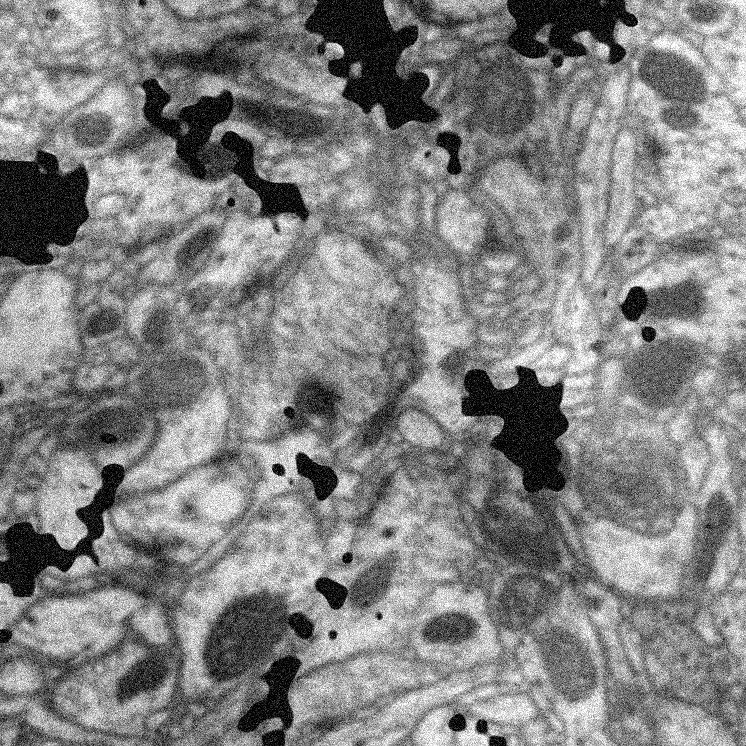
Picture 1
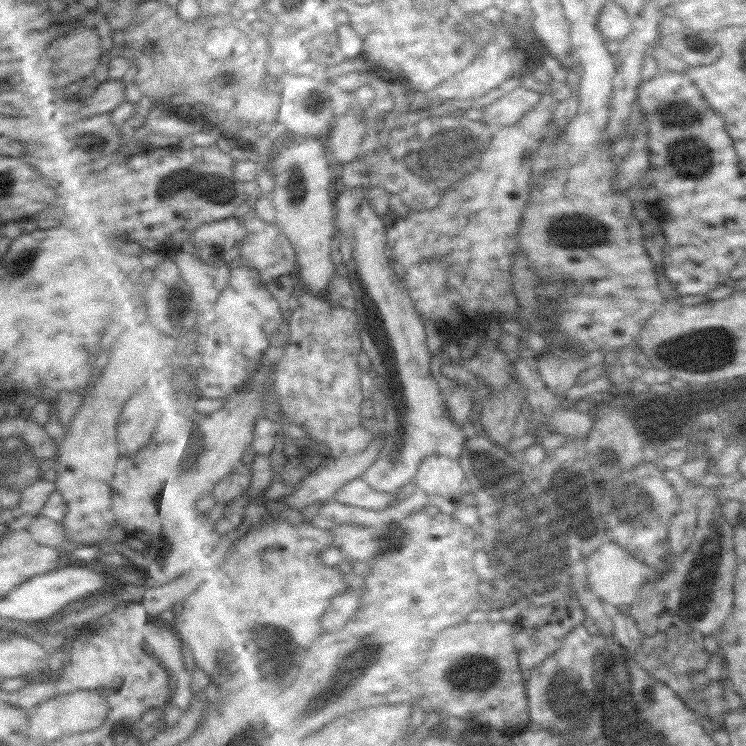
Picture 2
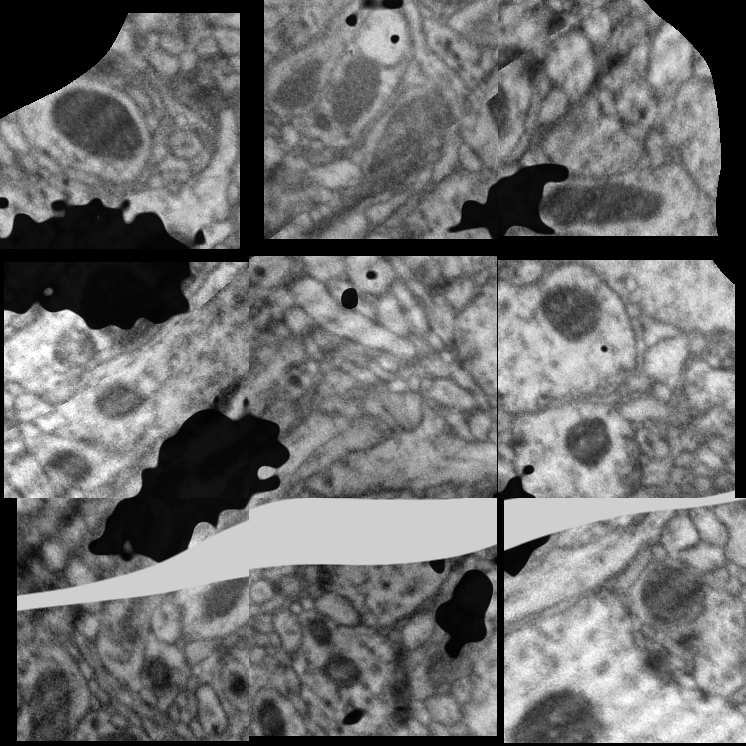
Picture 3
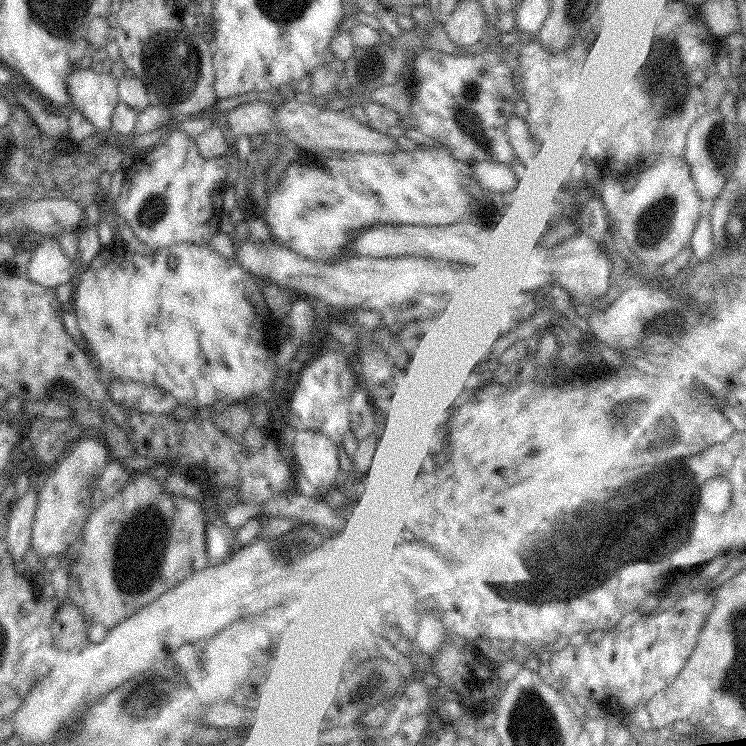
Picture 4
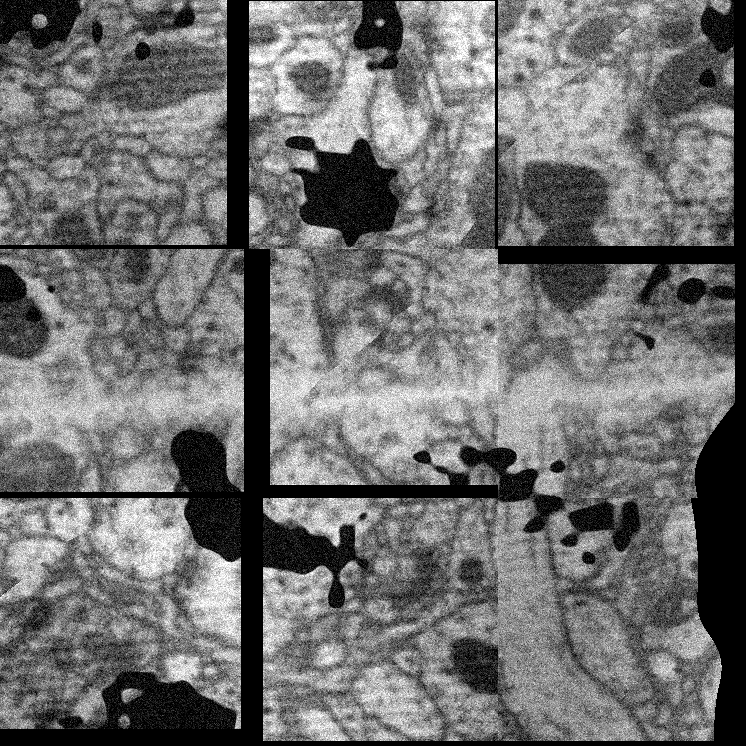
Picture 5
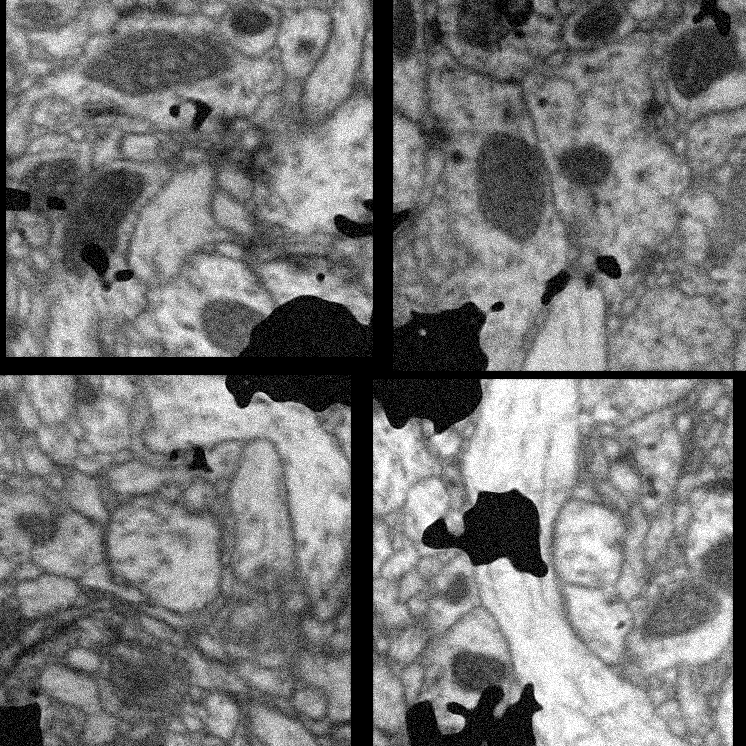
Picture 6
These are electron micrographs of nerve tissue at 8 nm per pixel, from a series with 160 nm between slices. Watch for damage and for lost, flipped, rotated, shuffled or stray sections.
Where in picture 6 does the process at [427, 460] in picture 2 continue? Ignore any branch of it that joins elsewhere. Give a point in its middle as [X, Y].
[425, 507]

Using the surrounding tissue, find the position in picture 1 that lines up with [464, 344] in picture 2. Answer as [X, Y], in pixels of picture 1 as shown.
[484, 345]

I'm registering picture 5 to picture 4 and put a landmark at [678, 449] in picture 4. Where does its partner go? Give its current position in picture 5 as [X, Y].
[510, 172]

